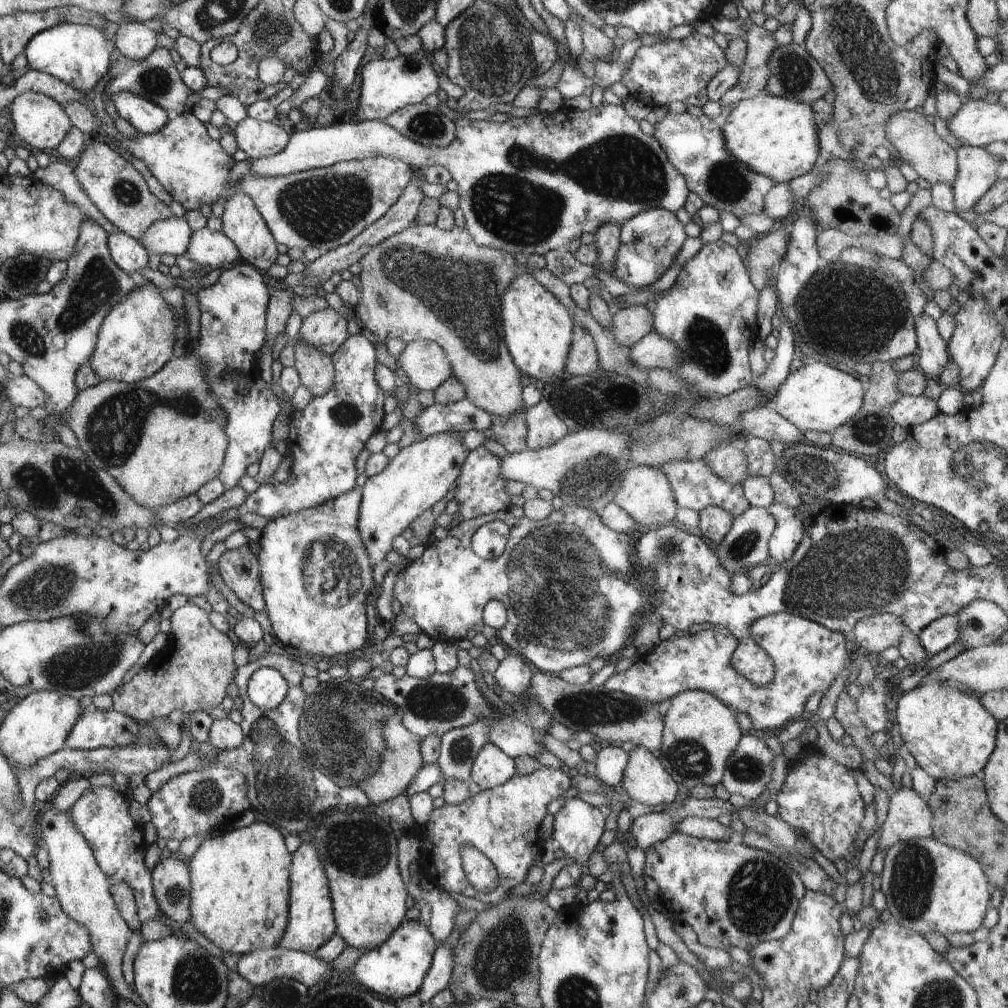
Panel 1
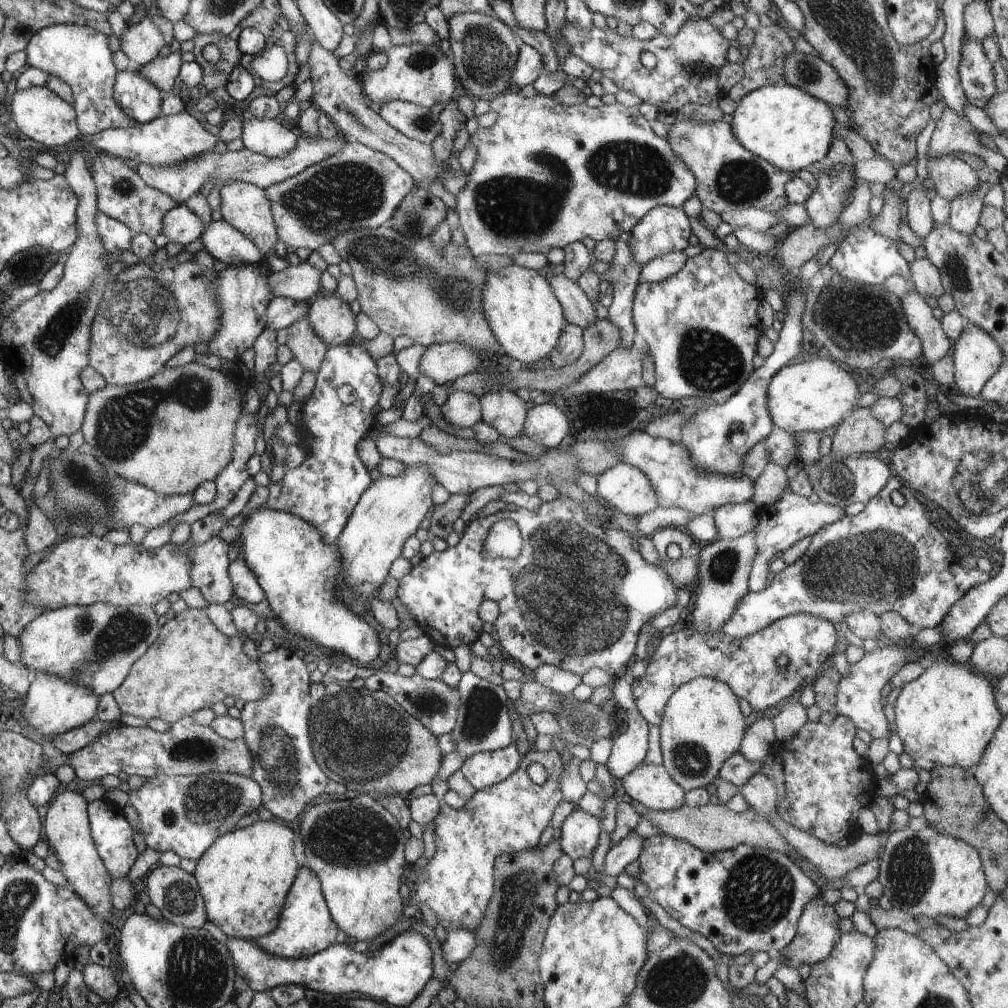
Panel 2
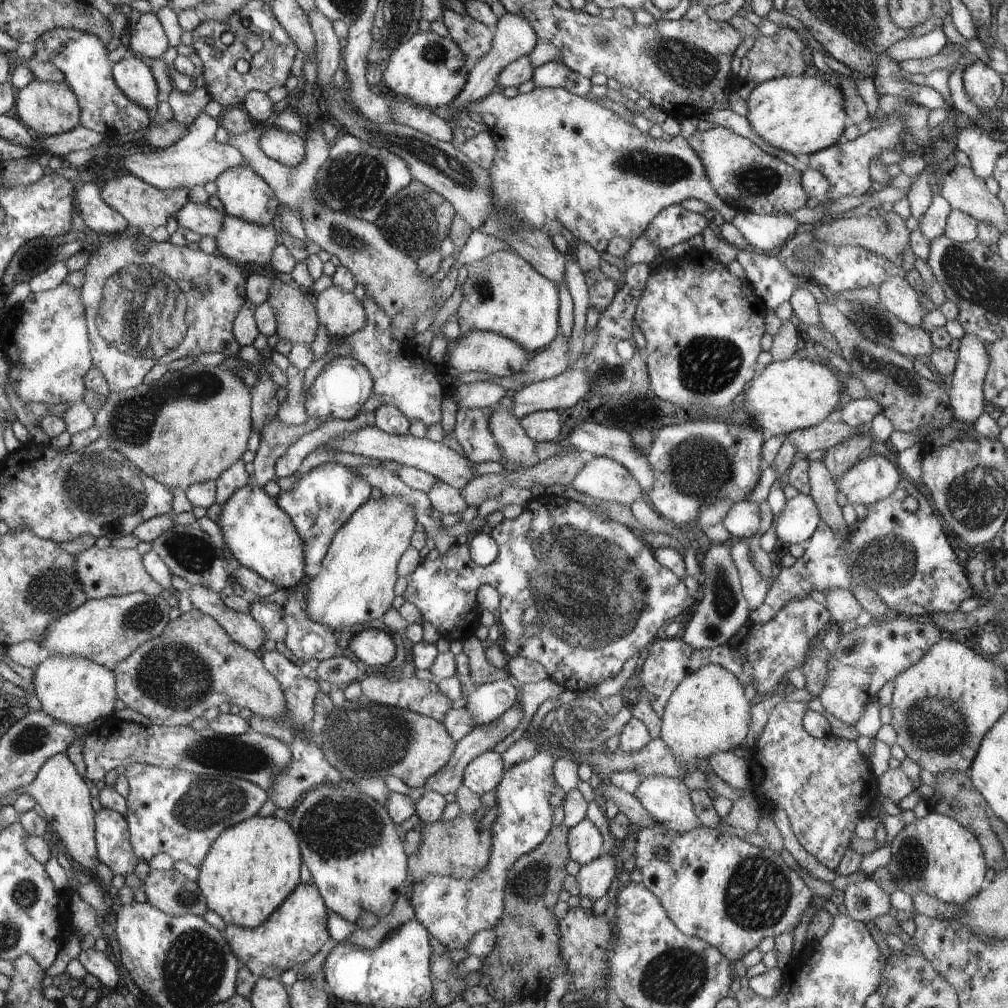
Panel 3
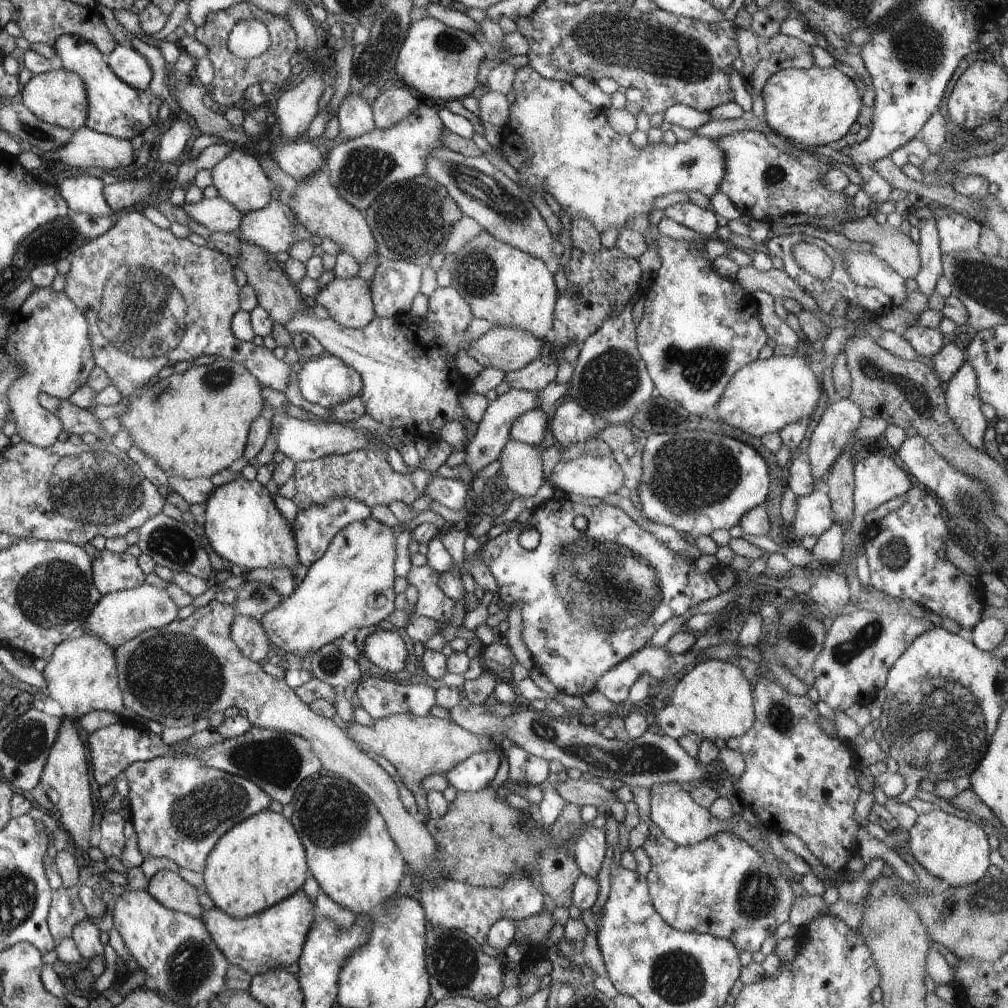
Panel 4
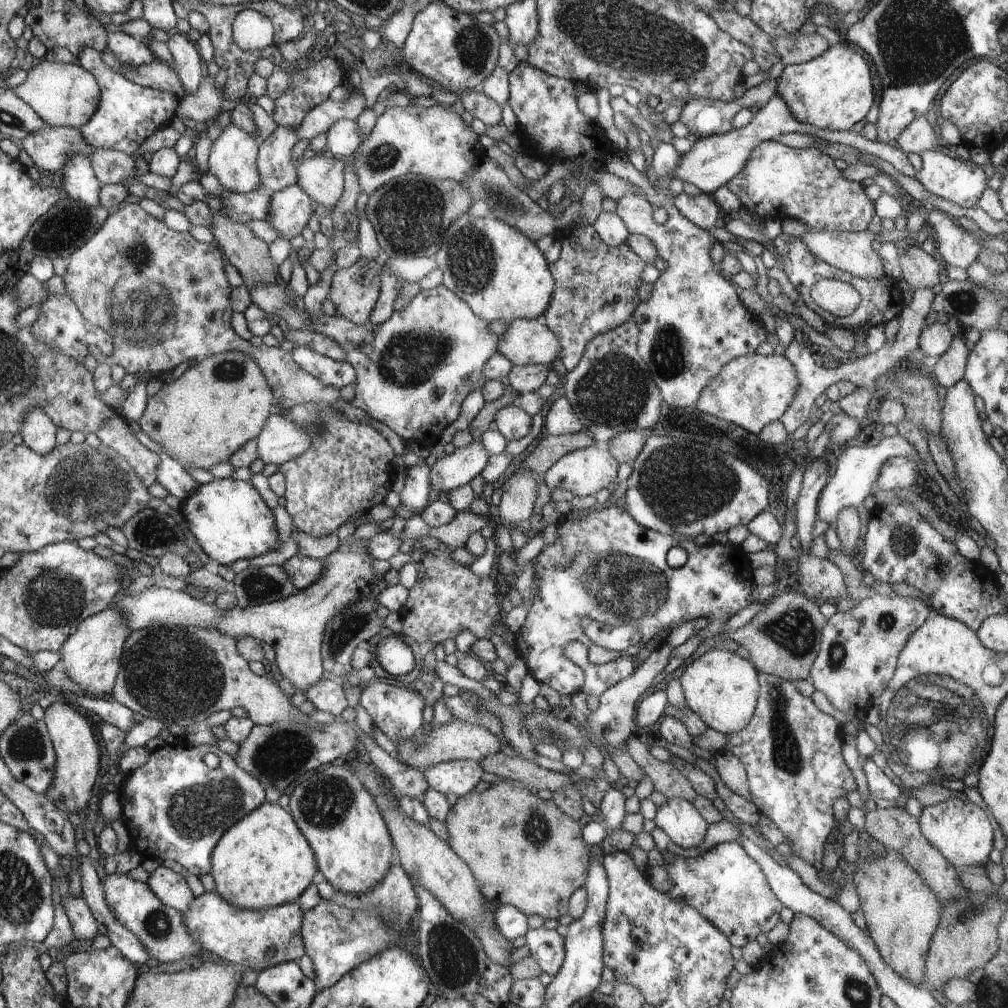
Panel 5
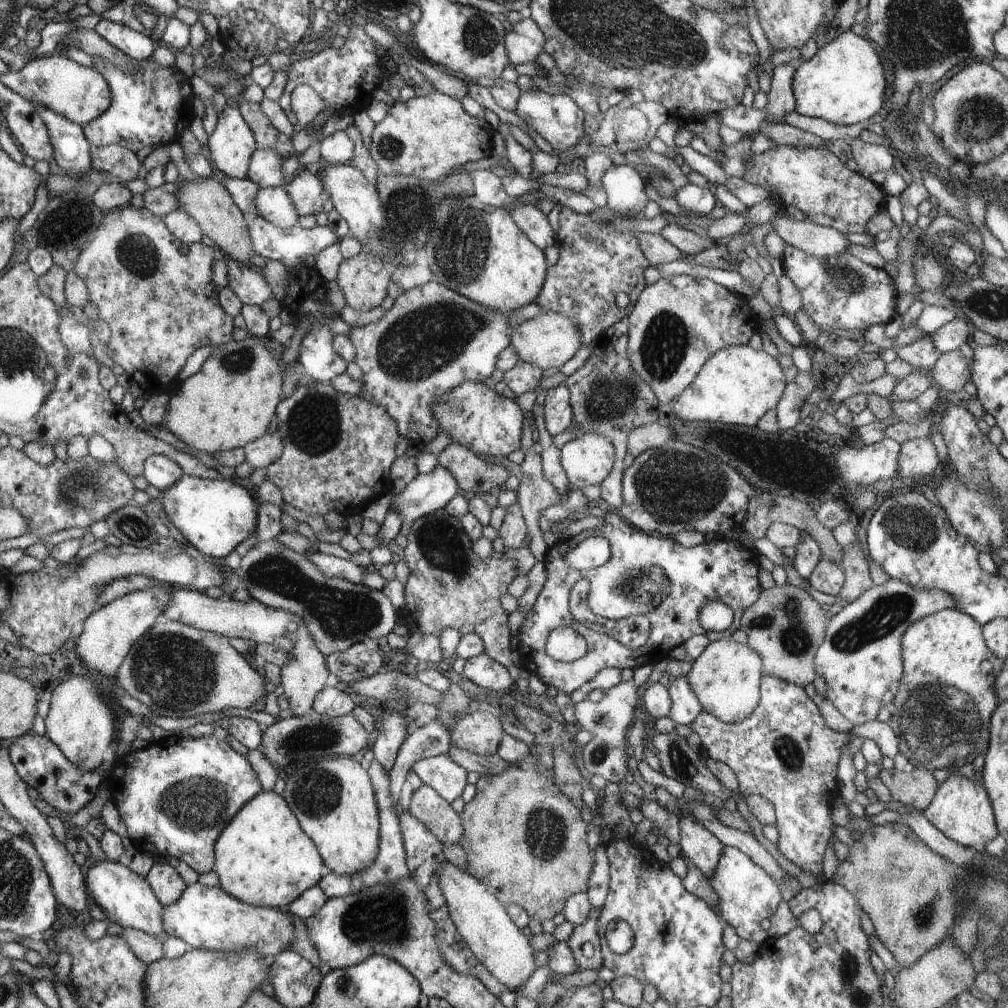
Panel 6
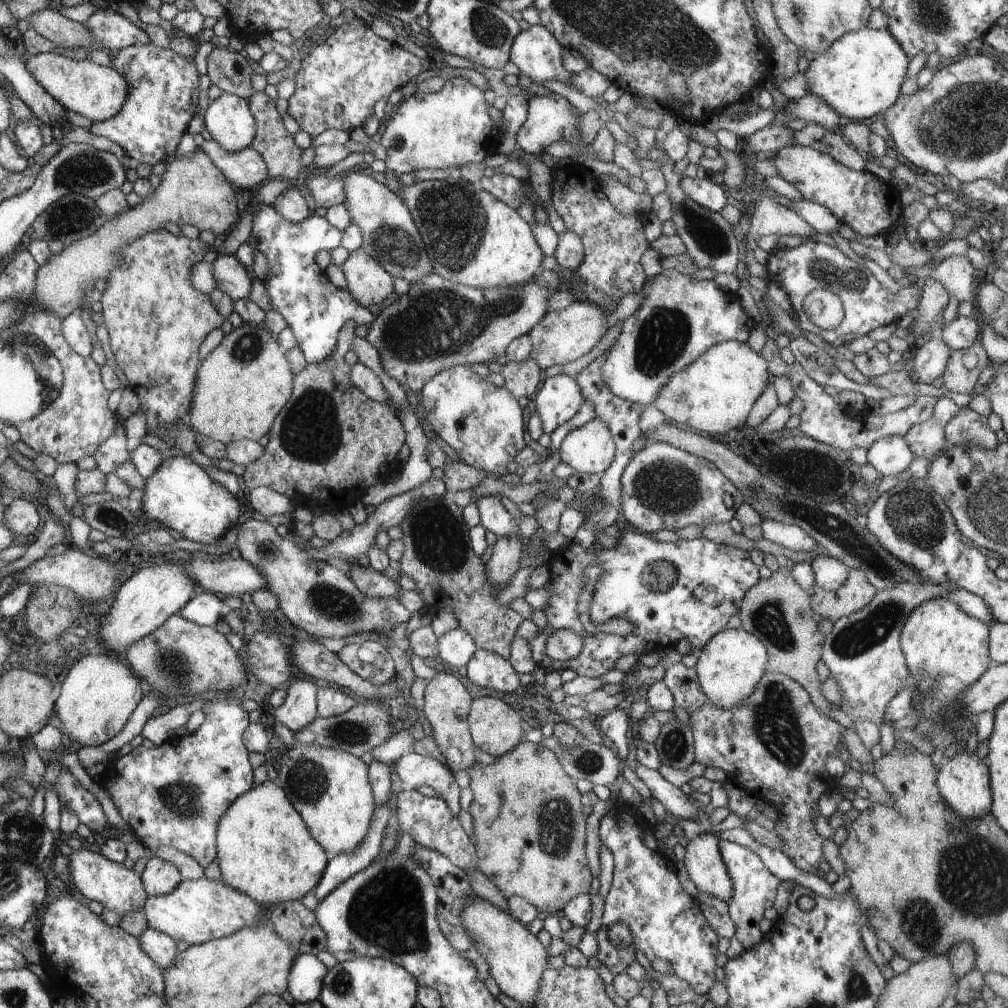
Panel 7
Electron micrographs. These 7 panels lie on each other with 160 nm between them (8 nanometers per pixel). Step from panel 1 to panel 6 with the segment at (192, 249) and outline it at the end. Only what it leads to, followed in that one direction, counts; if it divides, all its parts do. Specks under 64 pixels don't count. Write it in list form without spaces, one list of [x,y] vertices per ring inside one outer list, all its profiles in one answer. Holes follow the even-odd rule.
[[[308,169],[298,171],[284,188],[289,192],[299,217],[306,214],[317,215],[322,211],[322,204],[327,196],[322,181],[318,176],[312,175]]]

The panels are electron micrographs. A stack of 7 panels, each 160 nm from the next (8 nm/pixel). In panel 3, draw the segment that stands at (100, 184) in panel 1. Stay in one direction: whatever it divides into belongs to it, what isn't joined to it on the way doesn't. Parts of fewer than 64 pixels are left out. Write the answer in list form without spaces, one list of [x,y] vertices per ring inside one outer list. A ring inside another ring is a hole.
[[[132,173],[118,176],[108,180],[101,190],[102,200],[119,212],[132,228],[138,228],[140,233],[149,235],[152,230],[165,226],[170,216],[175,215],[190,200],[189,190],[181,189],[160,189],[144,182],[140,177]]]

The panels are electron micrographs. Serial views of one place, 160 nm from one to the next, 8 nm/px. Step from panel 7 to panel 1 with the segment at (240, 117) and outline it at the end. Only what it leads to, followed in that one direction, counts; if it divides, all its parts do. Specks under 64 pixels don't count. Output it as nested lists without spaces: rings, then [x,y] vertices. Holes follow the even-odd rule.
[[[236,193],[234,197],[225,202],[222,218],[222,233],[224,233],[238,249],[241,259],[255,266],[259,271],[266,273],[274,260],[278,258],[276,241],[270,227],[264,222],[255,202],[248,195]]]

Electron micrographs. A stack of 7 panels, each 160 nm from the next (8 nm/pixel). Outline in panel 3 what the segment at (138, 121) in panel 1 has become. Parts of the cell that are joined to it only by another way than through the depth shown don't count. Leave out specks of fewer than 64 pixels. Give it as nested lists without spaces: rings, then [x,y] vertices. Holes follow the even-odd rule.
[[[134,56],[123,58],[114,66],[114,77],[119,89],[132,102],[138,103],[146,110],[156,109],[158,101],[158,86],[150,67],[142,58]]]

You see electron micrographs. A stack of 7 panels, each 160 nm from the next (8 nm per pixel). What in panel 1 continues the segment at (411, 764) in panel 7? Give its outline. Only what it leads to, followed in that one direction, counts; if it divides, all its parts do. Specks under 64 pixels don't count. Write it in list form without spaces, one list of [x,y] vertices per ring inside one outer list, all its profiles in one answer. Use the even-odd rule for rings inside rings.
[[[492,743],[482,747],[471,768],[471,780],[482,790],[503,785],[516,774],[514,759]]]

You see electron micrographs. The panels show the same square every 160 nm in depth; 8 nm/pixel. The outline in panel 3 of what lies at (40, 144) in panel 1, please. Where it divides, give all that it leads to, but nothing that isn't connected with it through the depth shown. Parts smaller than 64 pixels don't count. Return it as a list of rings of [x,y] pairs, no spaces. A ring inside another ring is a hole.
[[[35,79],[16,94],[16,110],[14,115],[24,123],[37,136],[54,136],[70,133],[82,124],[82,108],[75,95],[66,82],[51,83]]]

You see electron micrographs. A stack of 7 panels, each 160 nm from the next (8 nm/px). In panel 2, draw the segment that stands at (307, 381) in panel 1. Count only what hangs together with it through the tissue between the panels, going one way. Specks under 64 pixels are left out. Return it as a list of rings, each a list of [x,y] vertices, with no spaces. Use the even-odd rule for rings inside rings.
[[[307,316],[292,323],[288,327],[288,332],[285,344],[292,352],[293,359],[305,372],[318,374],[330,347],[315,333]]]

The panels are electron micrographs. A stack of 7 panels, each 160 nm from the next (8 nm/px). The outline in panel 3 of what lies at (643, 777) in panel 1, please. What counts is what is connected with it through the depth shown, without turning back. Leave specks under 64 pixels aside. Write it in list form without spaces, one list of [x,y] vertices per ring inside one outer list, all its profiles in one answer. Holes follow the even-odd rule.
[[[652,775],[644,778],[633,795],[658,824],[668,830],[685,833],[701,825],[690,793],[682,779]]]

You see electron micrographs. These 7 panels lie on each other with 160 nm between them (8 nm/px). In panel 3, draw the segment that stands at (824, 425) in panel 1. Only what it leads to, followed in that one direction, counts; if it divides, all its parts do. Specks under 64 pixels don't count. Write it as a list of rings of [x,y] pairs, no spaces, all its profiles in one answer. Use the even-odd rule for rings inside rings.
[[[794,356],[783,361],[773,361],[764,369],[760,369],[745,392],[742,406],[754,420],[755,427],[760,427],[769,436],[780,437],[798,429],[815,427],[826,420],[838,408],[840,397],[844,396],[842,391],[843,383],[838,380],[833,367],[822,364],[820,361],[814,362],[811,356],[805,359]]]

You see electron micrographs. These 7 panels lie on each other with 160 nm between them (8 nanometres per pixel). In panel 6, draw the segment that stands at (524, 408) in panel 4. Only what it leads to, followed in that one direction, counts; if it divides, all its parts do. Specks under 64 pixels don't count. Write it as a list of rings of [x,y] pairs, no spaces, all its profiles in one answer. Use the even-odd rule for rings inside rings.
[[[438,464],[432,472],[418,473],[405,490],[395,495],[391,509],[412,526],[419,518],[444,509],[460,492],[452,471]]]

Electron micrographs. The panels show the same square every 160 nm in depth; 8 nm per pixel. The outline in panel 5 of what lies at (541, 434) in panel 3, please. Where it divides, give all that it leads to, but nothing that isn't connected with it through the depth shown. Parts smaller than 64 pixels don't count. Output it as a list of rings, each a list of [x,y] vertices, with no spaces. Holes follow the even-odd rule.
[[[518,403],[504,406],[496,411],[492,427],[502,433],[505,440],[520,440],[524,438],[532,428],[532,417]]]

